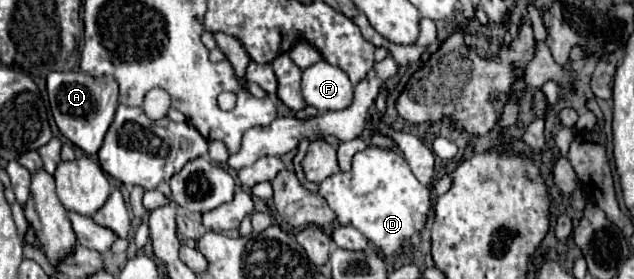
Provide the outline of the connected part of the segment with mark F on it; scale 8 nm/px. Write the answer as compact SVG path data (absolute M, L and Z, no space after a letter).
M324 59L302 71L302 95L318 111L340 111L352 103L354 87L348 75Z

